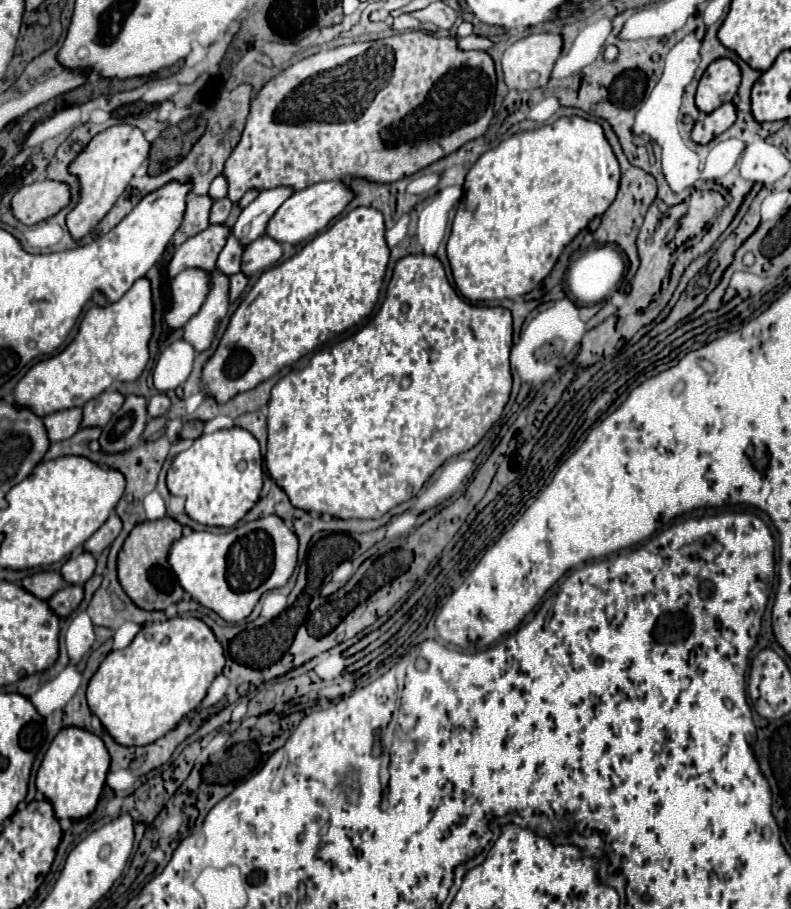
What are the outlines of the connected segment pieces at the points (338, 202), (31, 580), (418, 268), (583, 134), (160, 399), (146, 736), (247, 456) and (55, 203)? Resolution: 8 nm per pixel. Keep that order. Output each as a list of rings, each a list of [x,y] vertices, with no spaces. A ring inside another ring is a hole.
[[[322,181],[322,183],[316,183],[312,187],[306,187],[304,191],[296,191],[290,199],[286,199],[284,205],[270,219],[266,233],[272,239],[280,241],[280,243],[290,243],[290,245],[302,243],[306,239],[314,237],[316,233],[324,231],[328,227],[328,223],[334,217],[338,217],[352,199],[354,199],[354,193],[344,181]]]
[[[38,571],[22,581],[22,587],[36,595],[38,599],[50,599],[58,589],[64,587],[60,571]]]
[[[406,255],[396,267],[392,281],[388,285],[386,301],[380,307],[374,321],[360,329],[354,337],[340,341],[332,347],[320,349],[310,359],[308,367],[294,369],[284,375],[272,389],[272,399],[268,403],[268,451],[266,469],[270,477],[288,493],[294,507],[304,511],[328,513],[340,519],[378,519],[392,507],[414,497],[428,477],[450,457],[472,449],[486,431],[500,419],[502,409],[510,397],[512,373],[510,373],[510,349],[512,349],[512,313],[503,307],[478,307],[470,305],[452,289],[446,279],[444,265],[436,257],[428,255]]]
[[[560,117],[558,121],[554,121],[552,125],[540,127],[540,129],[532,129],[532,131],[520,131],[514,133],[512,137],[504,139],[498,147],[486,151],[468,171],[466,175],[466,183],[464,183],[464,197],[458,205],[456,217],[454,217],[454,225],[452,225],[452,233],[446,245],[448,251],[448,261],[450,263],[452,275],[454,275],[454,283],[456,283],[457,291],[469,302],[477,303],[480,301],[492,301],[495,299],[516,299],[526,295],[528,291],[532,291],[556,265],[562,249],[598,215],[602,215],[610,205],[612,199],[616,199],[616,191],[618,191],[618,183],[620,183],[620,167],[618,167],[618,159],[608,143],[608,139],[604,137],[604,129],[600,123],[596,121],[588,121],[582,117]]]
[[[156,393],[154,397],[148,399],[148,413],[152,417],[158,417],[158,415],[164,415],[170,407],[170,397],[166,393]]]
[[[174,617],[162,623],[150,623],[140,629],[140,633],[126,649],[112,651],[104,659],[104,663],[88,683],[88,705],[92,713],[102,721],[106,731],[116,739],[116,743],[128,747],[148,745],[174,729],[182,717],[186,717],[202,703],[214,677],[222,673],[224,663],[224,649],[204,621],[196,617]]]
[[[242,427],[202,435],[194,439],[192,447],[174,457],[166,481],[172,495],[186,499],[186,513],[194,521],[210,527],[232,527],[260,497],[264,481],[260,445],[256,437]]]
[[[38,181],[22,187],[12,197],[12,213],[24,225],[36,225],[54,217],[70,203],[70,191],[64,183]]]

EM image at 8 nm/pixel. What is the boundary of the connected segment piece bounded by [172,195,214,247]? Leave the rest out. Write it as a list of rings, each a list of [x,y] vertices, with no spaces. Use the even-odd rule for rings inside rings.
[[[190,195],[186,205],[186,215],[178,231],[174,233],[174,245],[182,245],[188,237],[204,231],[210,225],[210,211],[212,211],[214,199],[210,195]]]

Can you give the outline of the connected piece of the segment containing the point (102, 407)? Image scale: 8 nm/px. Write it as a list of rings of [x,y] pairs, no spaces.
[[[116,389],[104,391],[96,399],[90,399],[84,405],[82,427],[104,427],[112,419],[112,415],[122,407],[122,403],[124,403],[124,395]]]

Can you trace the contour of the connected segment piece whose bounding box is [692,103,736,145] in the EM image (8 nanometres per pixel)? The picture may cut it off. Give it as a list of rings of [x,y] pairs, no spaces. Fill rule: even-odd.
[[[724,103],[716,111],[708,113],[702,121],[698,121],[692,129],[692,141],[696,143],[710,143],[714,137],[724,133],[736,121],[736,107],[734,103]]]

